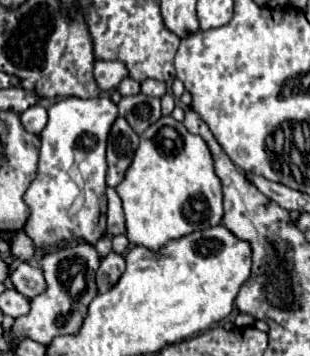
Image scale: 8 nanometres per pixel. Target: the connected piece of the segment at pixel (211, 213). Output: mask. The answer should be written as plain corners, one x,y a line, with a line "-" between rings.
161,116
141,134
133,162
117,186
131,244
159,250
169,240
217,226
223,218
221,182
213,170
211,152
201,136
191,134
173,116

